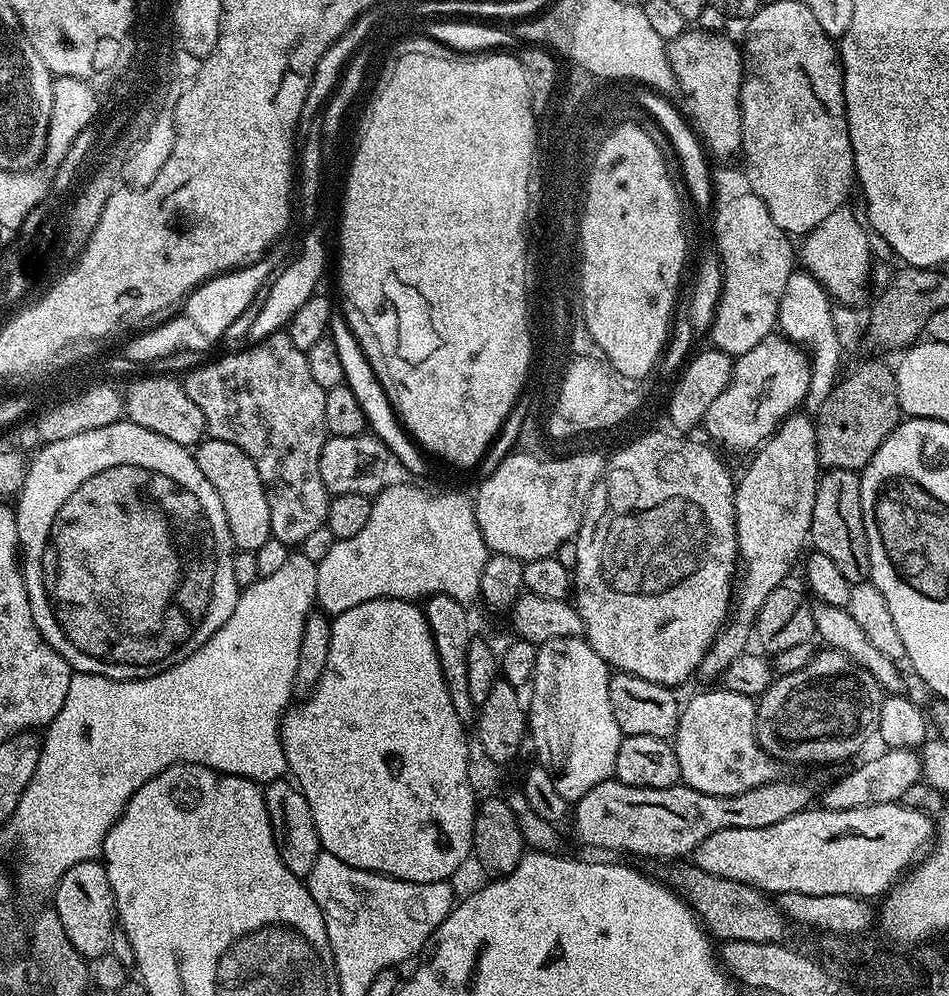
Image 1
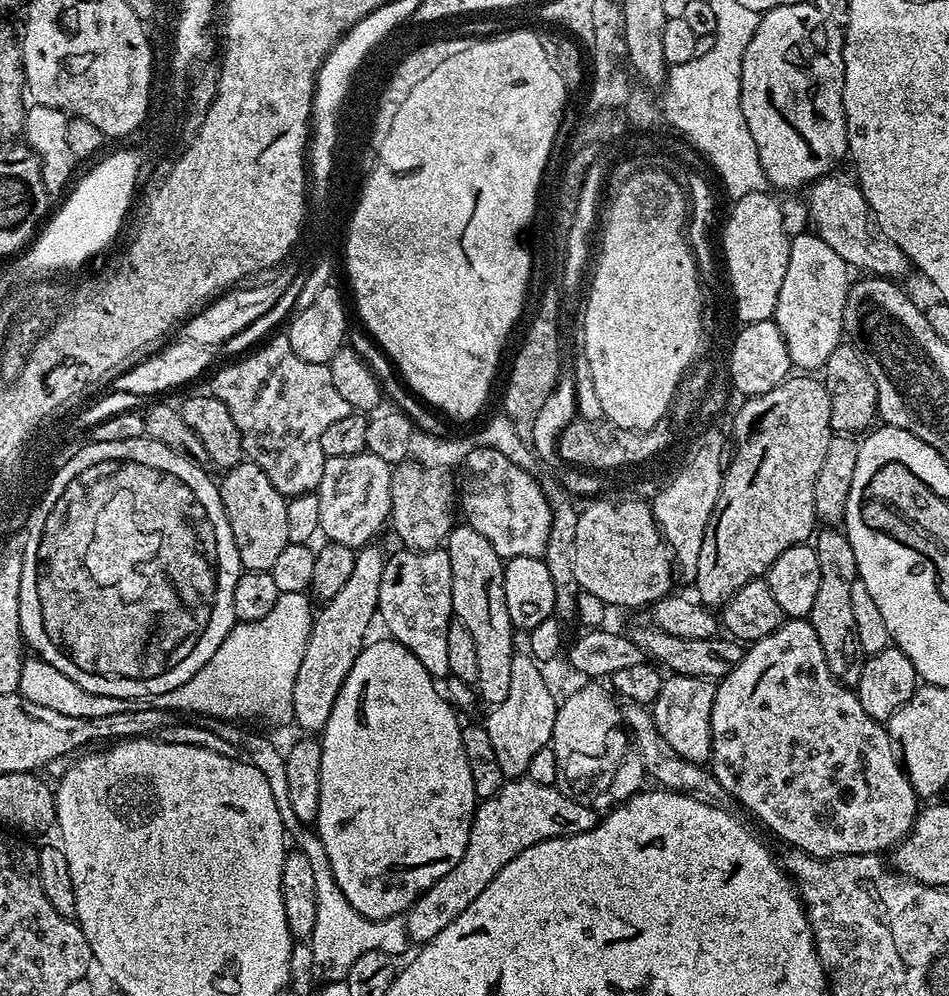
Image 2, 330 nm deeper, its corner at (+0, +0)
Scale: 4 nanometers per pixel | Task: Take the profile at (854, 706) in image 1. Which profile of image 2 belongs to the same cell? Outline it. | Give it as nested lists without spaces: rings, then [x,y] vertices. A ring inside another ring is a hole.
[[[835,527],[823,529],[820,537],[814,540],[814,547],[818,554],[820,577],[818,578],[818,595],[814,598],[814,606],[807,619],[814,626],[814,634],[822,642],[822,650],[828,659],[830,670],[836,677],[844,678],[848,671],[855,669],[858,664],[860,644],[856,641],[856,627],[854,626],[854,610],[850,606],[850,589],[858,579],[856,575],[856,559],[854,546],[850,546],[847,535]]]

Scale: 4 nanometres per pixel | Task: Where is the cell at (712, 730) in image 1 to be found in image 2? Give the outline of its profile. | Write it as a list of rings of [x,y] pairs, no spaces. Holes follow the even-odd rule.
[[[788,618],[781,624],[778,630],[774,630],[774,634],[770,634],[766,638],[757,640],[747,645],[742,662],[738,662],[738,666],[734,670],[730,670],[730,674],[716,684],[716,693],[714,694],[714,706],[710,714],[710,730],[712,731],[712,754],[710,757],[710,771],[714,778],[718,778],[718,782],[722,786],[722,790],[726,790],[735,798],[737,805],[748,812],[753,812],[774,835],[780,840],[785,840],[785,845],[802,850],[811,856],[853,856],[854,854],[884,854],[895,849],[896,845],[904,839],[912,830],[912,823],[916,821],[916,813],[918,811],[918,797],[916,791],[910,786],[907,774],[898,759],[897,749],[892,743],[891,736],[888,735],[888,729],[883,723],[874,718],[870,718],[870,714],[866,714],[866,710],[862,710],[862,702],[858,702],[855,691],[851,687],[848,688],[841,682],[836,675],[830,670],[826,654],[822,650],[822,642],[818,638],[818,634],[814,634],[814,626],[804,618]]]

